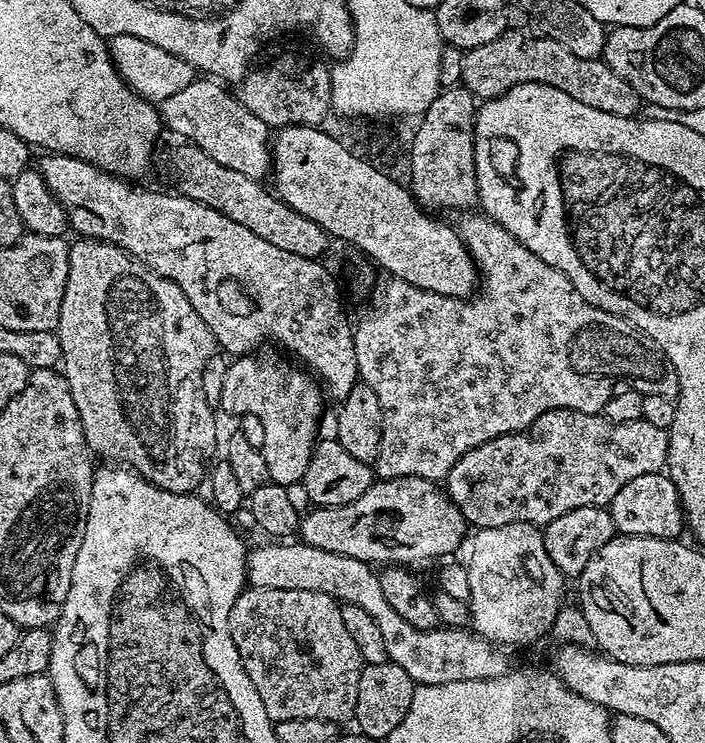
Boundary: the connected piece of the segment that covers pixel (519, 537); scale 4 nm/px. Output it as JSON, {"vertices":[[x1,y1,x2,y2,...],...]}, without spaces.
{"vertices":[[507,524,479,529,475,535,472,549,466,557,470,574,470,598,467,604,471,612,471,631,483,640,491,640,497,646,532,644,544,635,547,637,562,606,560,595,564,592,566,580,554,566,554,562,550,562,550,554,546,554,543,531,534,524]]}

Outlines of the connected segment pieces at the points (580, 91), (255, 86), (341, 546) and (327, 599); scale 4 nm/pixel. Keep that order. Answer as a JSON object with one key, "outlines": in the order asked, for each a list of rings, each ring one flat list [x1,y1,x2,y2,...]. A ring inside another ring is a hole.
{"outlines":[[[506,30,482,46,467,49,462,58,460,84,480,102,501,96,519,84,538,82,554,86,554,90,562,90,562,94,578,98,585,106,594,106,594,110,606,110,606,114,635,117,641,111,642,101,634,86,630,86,626,78,618,78,603,59,578,58,578,54,570,54,562,42,554,42,543,34,527,34,524,30]],[[280,56,261,68,253,67,239,81,238,99,250,114,262,118,269,129,290,126,323,125,332,112,332,69,320,60,303,60,300,56]],[[395,476,389,480,377,479,366,490,366,494,354,498,354,502,333,508,316,506,303,513,298,536,305,544,365,560,373,566,416,566,412,564,428,560,431,556,451,557,448,555,463,542,464,531,469,531,469,528,458,506,449,500,447,491,437,481,417,476]],[[245,587,230,610,230,638,234,638,234,646,238,650,242,666,246,674,250,674,250,682,254,682,254,690,258,690,258,698,262,698,262,706,266,706,266,714,272,721,290,722,290,718,322,718,326,722,344,726,347,720,349,723,353,719,354,706,358,706,358,678,365,663,358,654,358,646,354,646,346,625,342,622,340,604,330,594,318,594,314,590,266,590]]]}

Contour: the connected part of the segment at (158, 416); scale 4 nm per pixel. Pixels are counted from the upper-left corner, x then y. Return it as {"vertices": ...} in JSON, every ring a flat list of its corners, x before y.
{"vertices":[[73,239,69,250,69,278,66,281,55,333,62,342,62,371,70,386,74,406,78,406,78,418,84,427,84,437,89,449,97,457,105,456,108,459,105,461,119,462,131,468,137,476,149,480,162,490,195,493,196,487,199,484,201,487,205,479,206,469,213,459,212,451,216,448,216,420,212,417,214,408,206,402,206,394,202,394,202,370,206,370,206,362,217,351,218,345,210,326,206,326,206,322,198,318,194,306,190,306,190,301,187,300,186,294,182,294,180,287,151,272,145,264,126,254,116,244,107,244,101,240]]}

